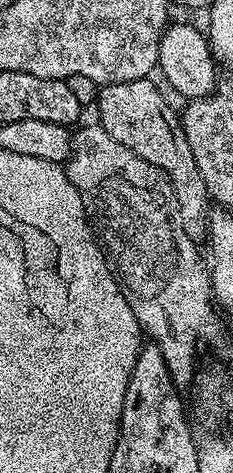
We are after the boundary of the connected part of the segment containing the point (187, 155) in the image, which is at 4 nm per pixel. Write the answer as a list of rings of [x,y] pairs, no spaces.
[[[148,78],[102,85],[97,92],[97,120],[121,146],[131,148],[133,154],[162,170],[175,191],[181,230],[185,230],[191,240],[203,242],[209,236],[213,201],[207,195],[201,170],[197,170],[197,158],[193,158],[193,150],[189,150],[189,138],[185,138],[180,113],[171,109],[170,102],[163,97],[164,89],[159,89],[153,81]]]

